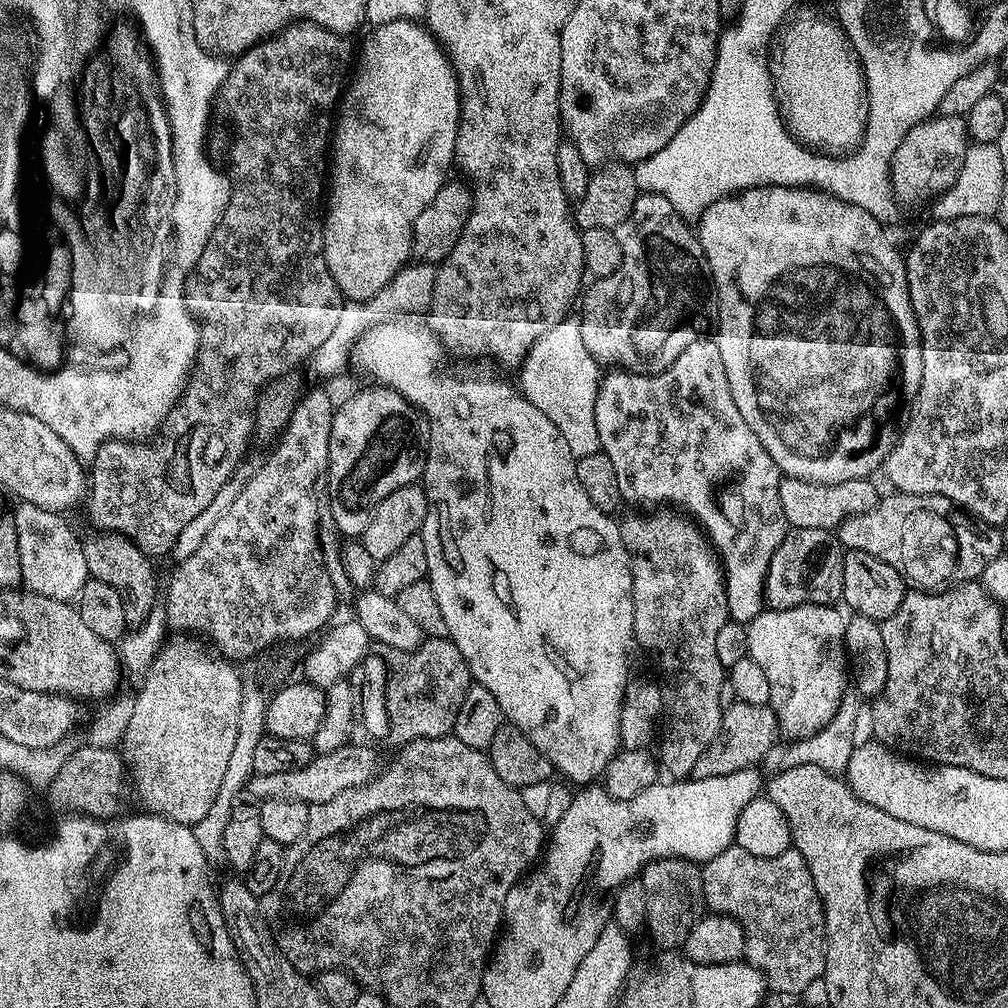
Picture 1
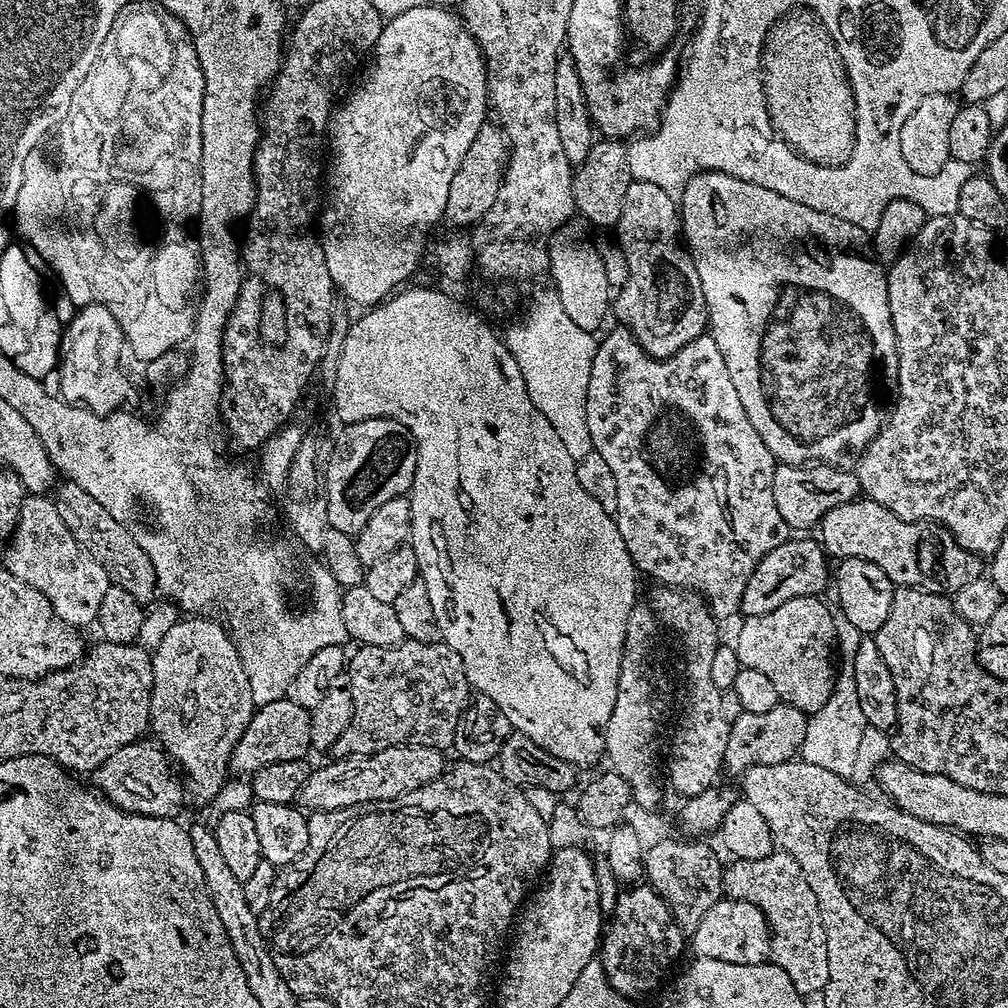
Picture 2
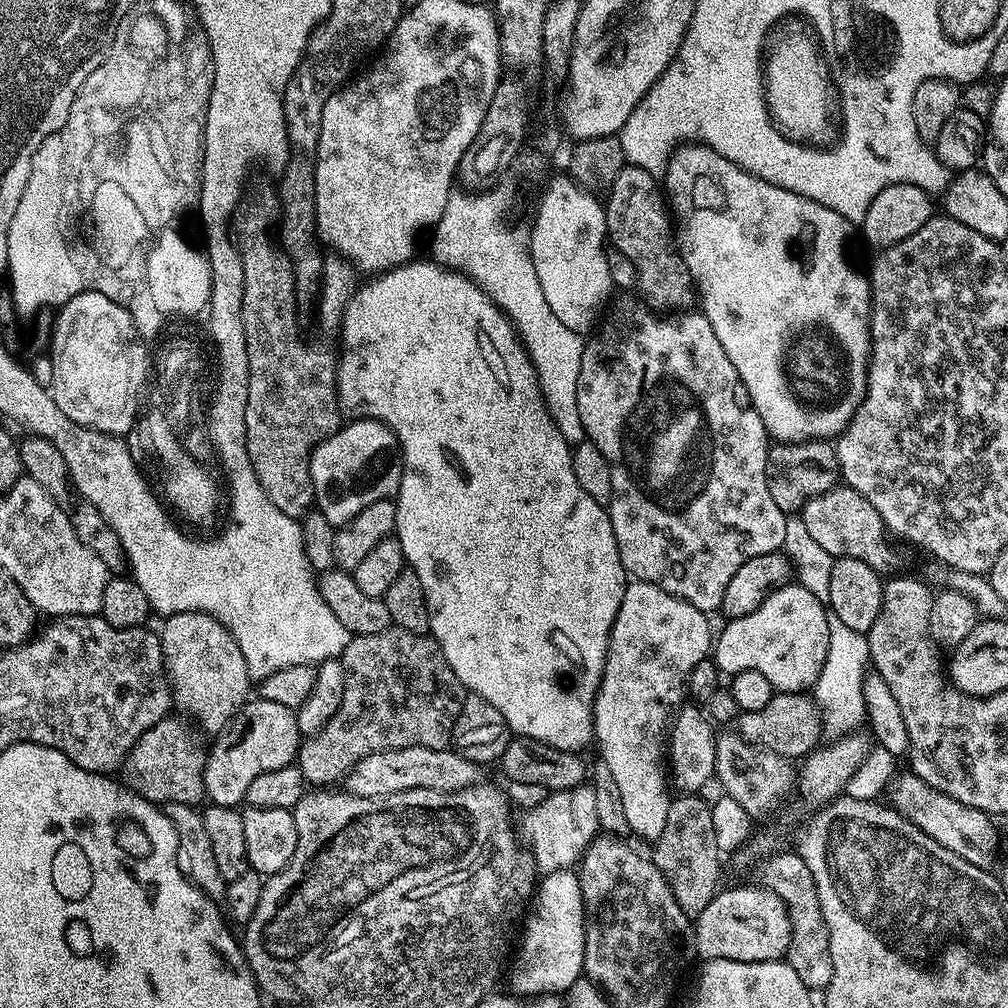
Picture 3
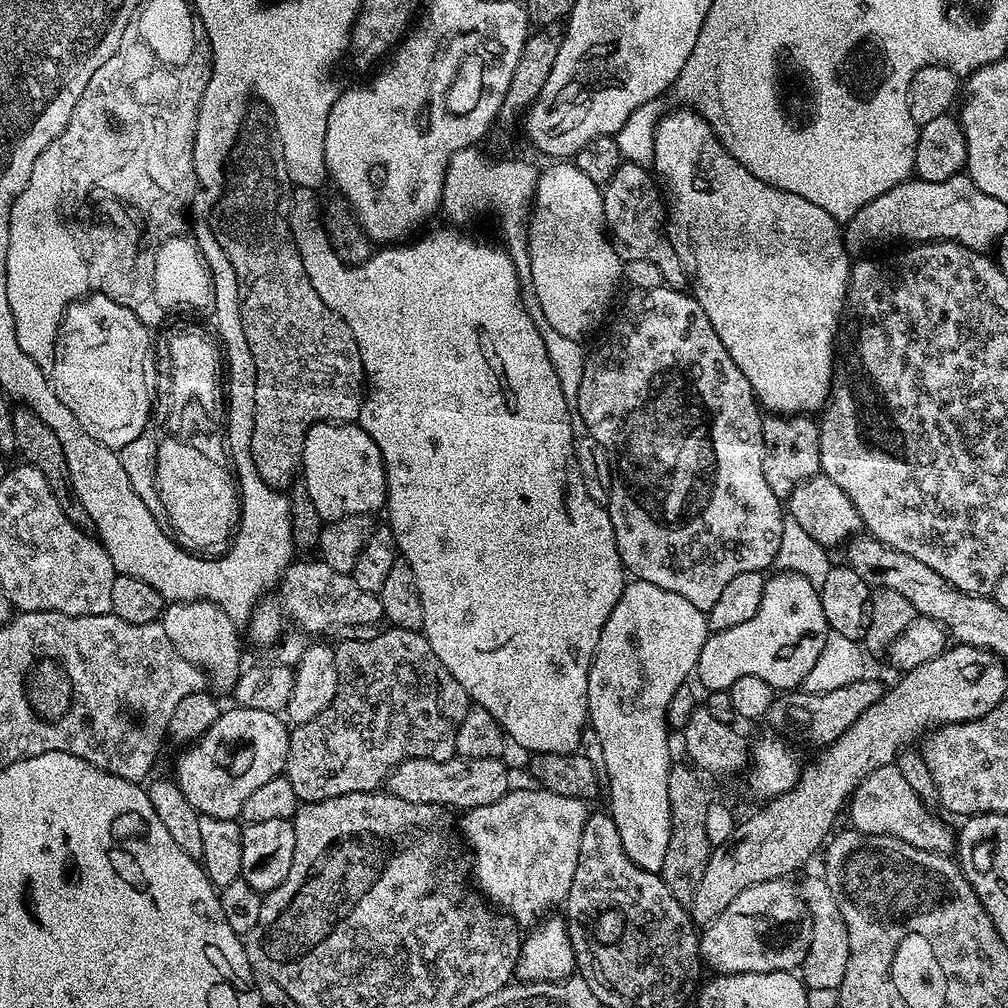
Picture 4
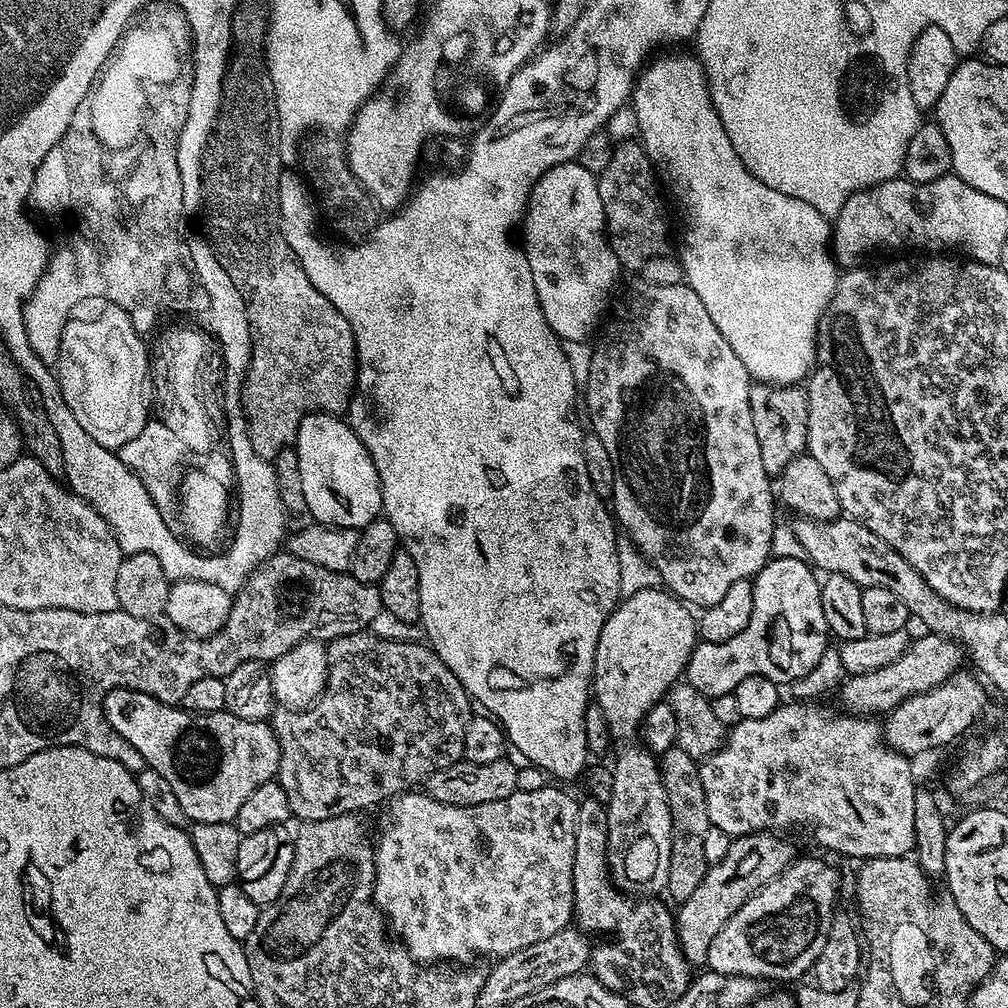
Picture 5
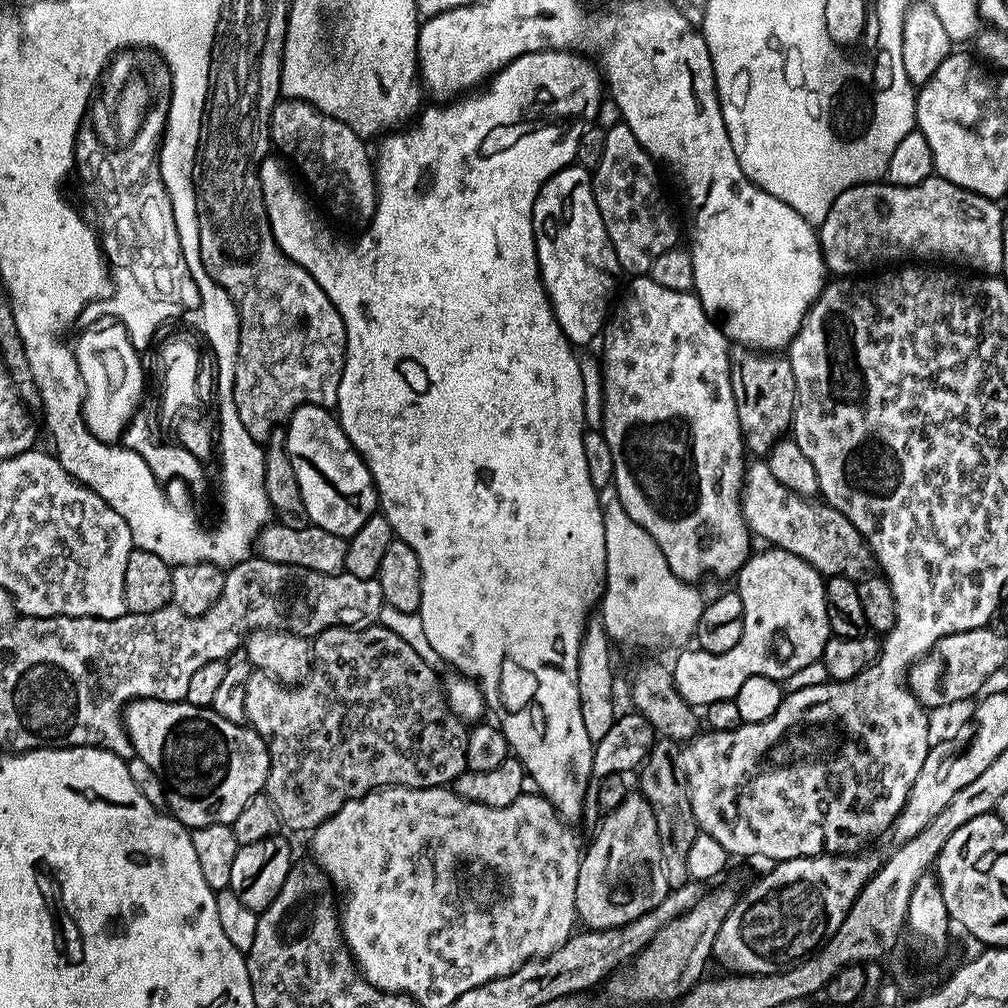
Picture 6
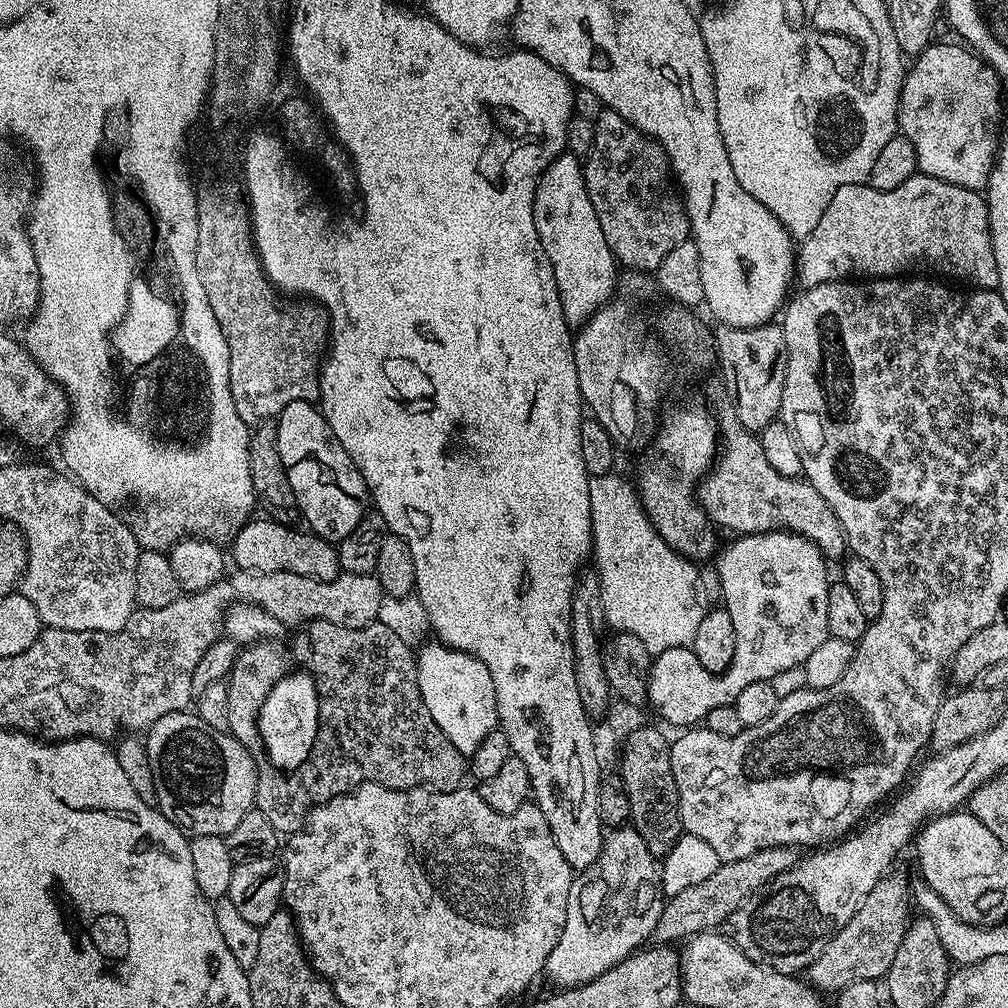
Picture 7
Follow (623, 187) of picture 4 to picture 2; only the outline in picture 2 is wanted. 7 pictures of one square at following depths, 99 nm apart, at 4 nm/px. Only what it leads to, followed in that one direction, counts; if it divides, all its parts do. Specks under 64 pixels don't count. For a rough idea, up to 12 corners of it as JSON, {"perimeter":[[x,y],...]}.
{"perimeter":[[633,180],[614,316],[649,356],[705,335],[673,193]]}

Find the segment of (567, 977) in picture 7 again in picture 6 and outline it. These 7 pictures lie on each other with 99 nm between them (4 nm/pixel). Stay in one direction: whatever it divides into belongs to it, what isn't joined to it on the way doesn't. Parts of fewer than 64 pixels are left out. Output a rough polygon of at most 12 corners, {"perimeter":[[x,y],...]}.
{"perimeter":[[630,794],[578,870],[576,915],[620,928],[669,894],[658,822]]}

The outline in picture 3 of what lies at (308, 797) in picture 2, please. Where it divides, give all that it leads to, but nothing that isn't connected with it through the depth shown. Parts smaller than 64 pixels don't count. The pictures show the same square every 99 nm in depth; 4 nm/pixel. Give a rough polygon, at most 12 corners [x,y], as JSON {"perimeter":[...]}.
{"perimeter":[[391,748],[358,761],[353,796],[457,792],[481,765],[448,748]]}

